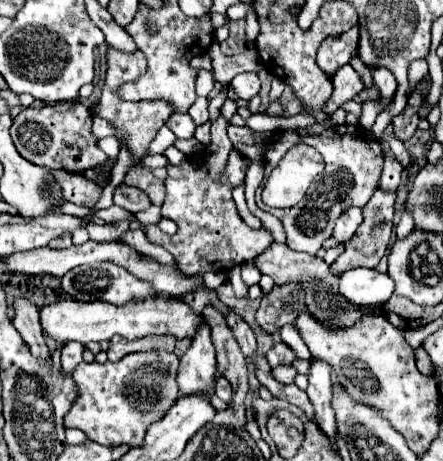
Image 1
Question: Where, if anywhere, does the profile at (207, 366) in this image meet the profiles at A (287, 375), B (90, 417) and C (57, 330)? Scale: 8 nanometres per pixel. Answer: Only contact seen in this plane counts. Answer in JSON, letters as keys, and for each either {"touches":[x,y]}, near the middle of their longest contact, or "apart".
{"A":"apart","B":{"touches":[177,376]},"C":{"touches":[195,329]}}

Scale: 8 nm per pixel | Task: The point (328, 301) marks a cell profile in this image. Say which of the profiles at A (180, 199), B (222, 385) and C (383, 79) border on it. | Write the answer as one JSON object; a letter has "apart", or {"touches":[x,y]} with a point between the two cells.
{"A":{"touches":[265,250]},"B":"apart","C":"apart"}

